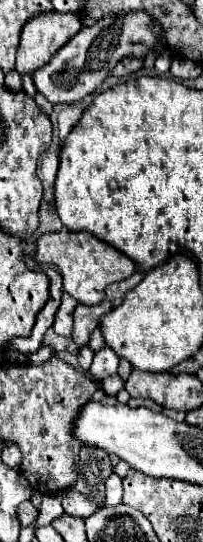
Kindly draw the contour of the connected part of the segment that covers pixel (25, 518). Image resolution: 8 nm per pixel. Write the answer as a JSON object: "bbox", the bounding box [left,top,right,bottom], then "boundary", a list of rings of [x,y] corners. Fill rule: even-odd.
{"bbox":[18,500,38,526],"boundary":[[[26,500],[26,504],[22,504],[22,508],[18,508],[18,520],[22,526],[30,526],[34,524],[38,518],[38,510],[32,506],[30,500]]]}

